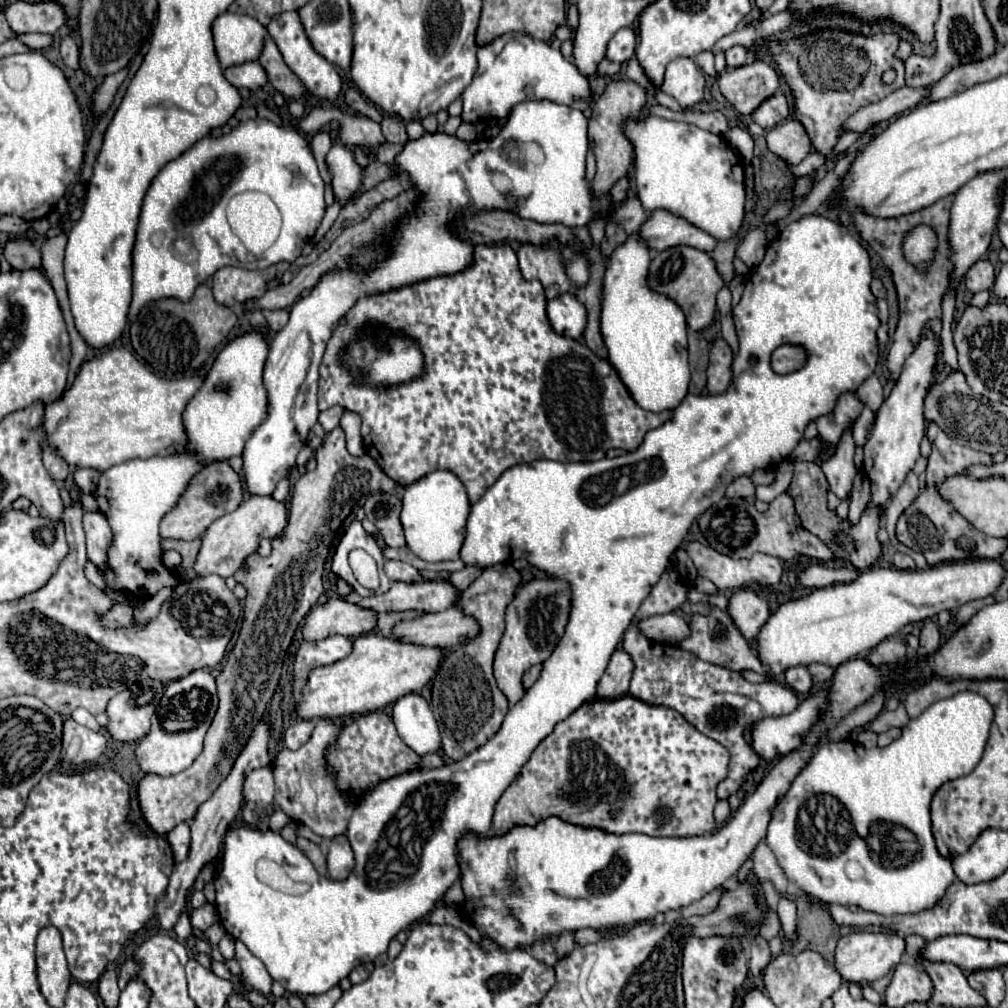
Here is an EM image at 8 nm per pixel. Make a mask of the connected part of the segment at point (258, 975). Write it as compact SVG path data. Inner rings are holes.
M236 941L236 961L242 969L244 983L248 983L250 987L254 987L264 995L270 995L270 987L272 987L270 973L266 971L264 963L258 957L254 957L242 941Z

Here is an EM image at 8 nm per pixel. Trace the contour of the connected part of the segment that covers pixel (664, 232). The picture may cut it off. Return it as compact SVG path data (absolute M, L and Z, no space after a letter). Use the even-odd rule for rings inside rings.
M666 209L652 211L650 219L642 225L640 235L650 249L658 249L658 251L676 245L690 245L700 251L712 253L718 245L716 237L712 237L710 233L686 221L684 217L678 217Z

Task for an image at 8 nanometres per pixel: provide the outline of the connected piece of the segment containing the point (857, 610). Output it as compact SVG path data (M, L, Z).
M996 559L952 563L914 571L872 567L870 571L860 573L856 581L816 589L808 597L782 603L762 625L752 649L772 675L780 675L790 667L810 663L836 667L850 657L870 651L886 637L896 635L908 623L936 617L944 609L958 609L968 601L992 595L1004 575L1006 571Z

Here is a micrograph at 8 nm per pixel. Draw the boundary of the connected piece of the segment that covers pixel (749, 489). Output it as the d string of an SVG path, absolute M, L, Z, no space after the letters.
M736 477L728 489L726 489L726 497L752 497L754 495L754 483L750 477Z

